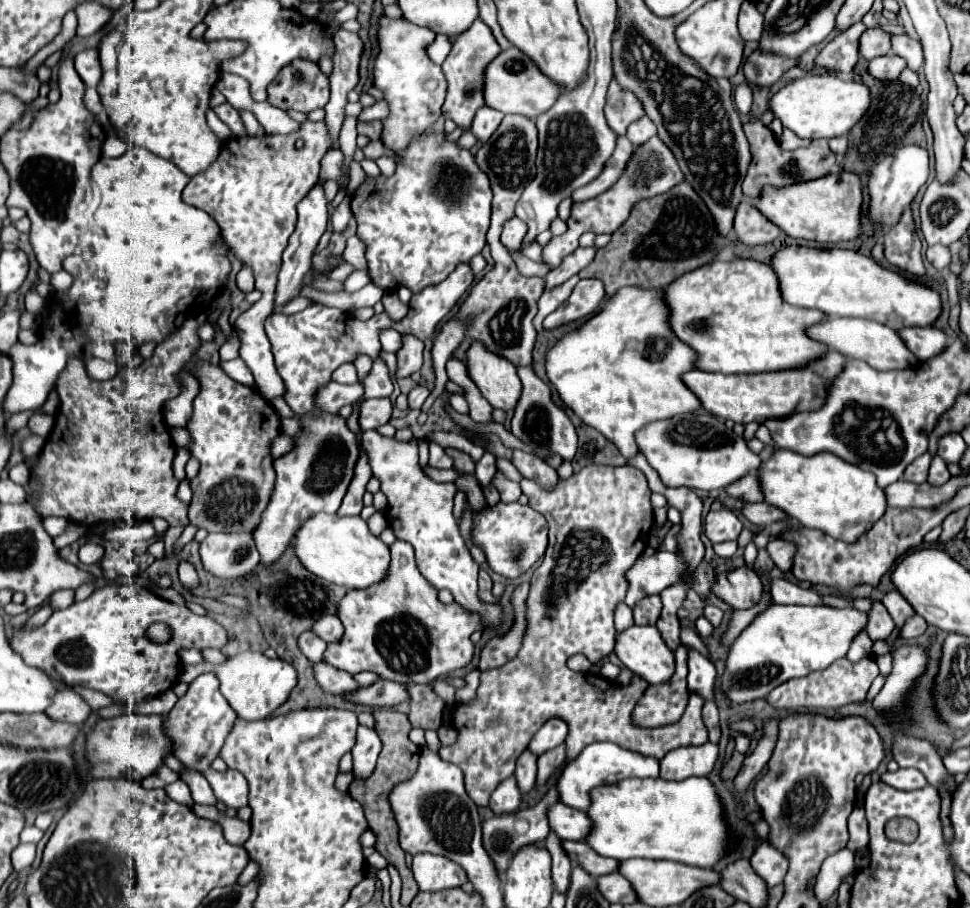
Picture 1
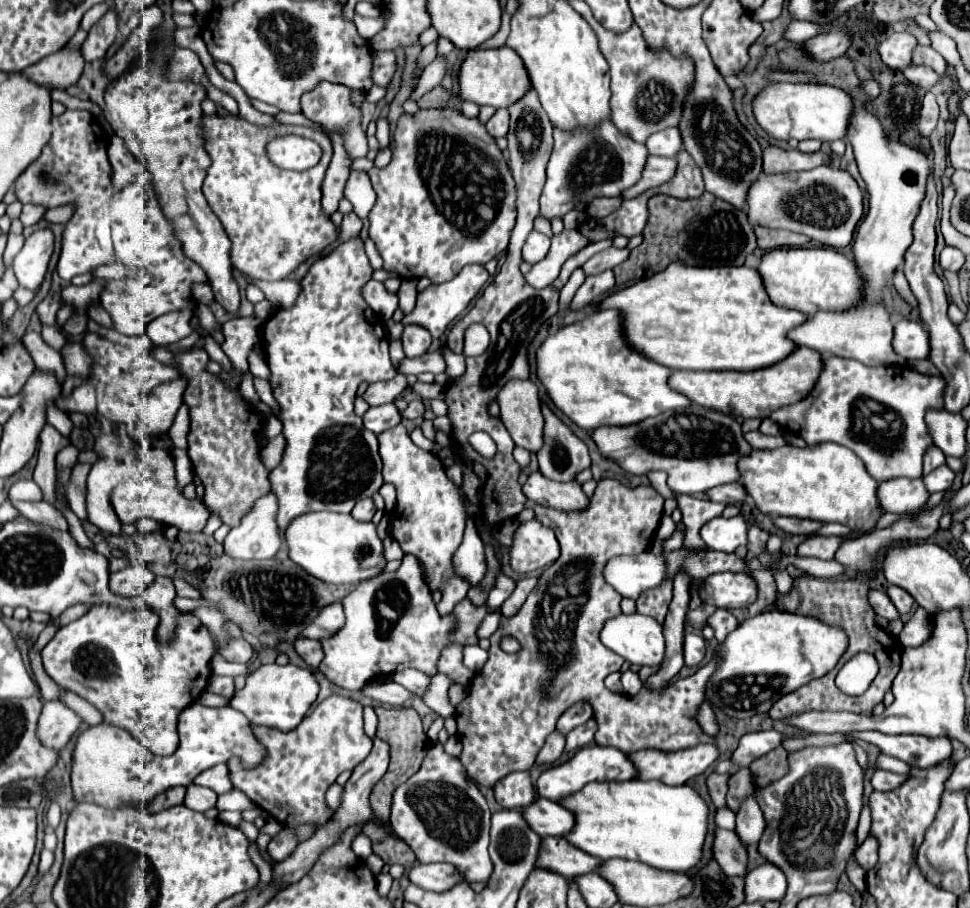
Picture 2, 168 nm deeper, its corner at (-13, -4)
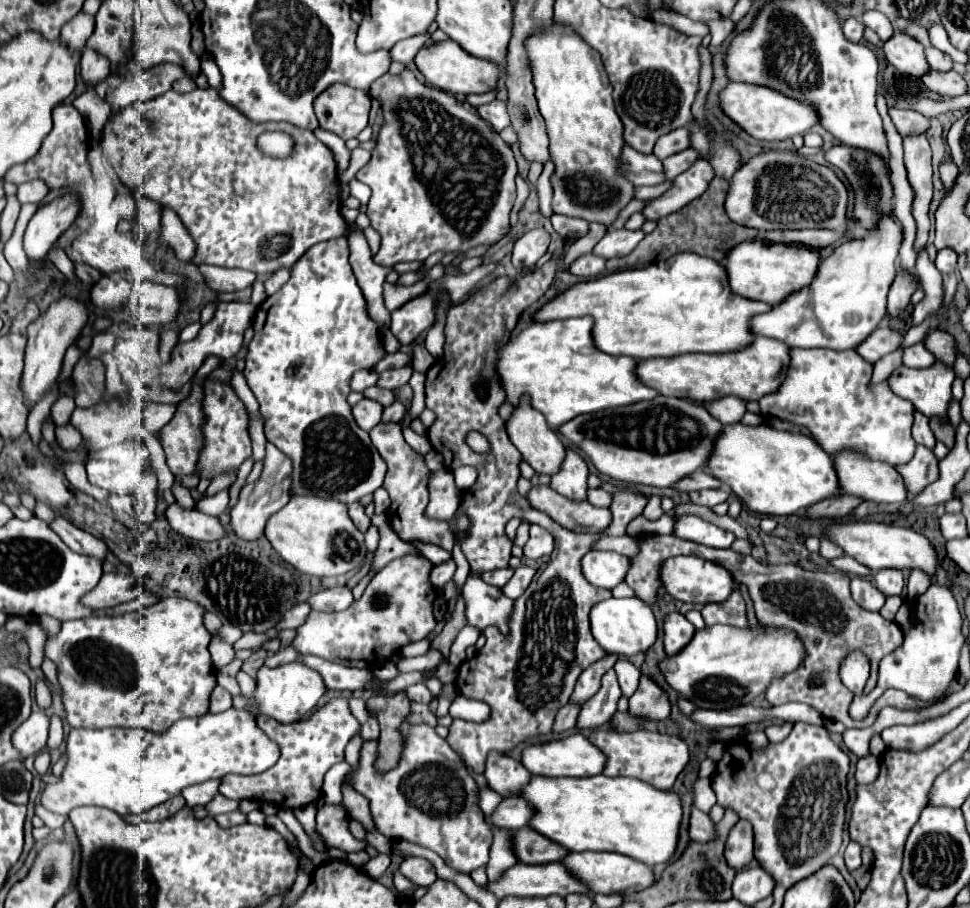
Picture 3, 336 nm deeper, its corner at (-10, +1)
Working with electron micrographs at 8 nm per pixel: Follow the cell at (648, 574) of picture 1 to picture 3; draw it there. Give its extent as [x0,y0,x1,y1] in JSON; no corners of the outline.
[582,552,628,588]

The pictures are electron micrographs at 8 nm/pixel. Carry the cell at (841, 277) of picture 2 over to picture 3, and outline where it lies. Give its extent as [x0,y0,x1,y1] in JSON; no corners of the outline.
[726,240,820,304]

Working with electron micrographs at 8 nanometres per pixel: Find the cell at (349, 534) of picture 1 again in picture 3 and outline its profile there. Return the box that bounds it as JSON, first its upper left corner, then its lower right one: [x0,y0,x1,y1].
[264,496,366,576]

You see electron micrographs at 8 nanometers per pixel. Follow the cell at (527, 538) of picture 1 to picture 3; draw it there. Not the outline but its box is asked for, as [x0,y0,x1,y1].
[524,526,554,560]

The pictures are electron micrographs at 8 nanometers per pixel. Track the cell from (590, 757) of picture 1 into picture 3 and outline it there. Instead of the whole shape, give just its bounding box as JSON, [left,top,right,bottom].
[522,732,604,778]

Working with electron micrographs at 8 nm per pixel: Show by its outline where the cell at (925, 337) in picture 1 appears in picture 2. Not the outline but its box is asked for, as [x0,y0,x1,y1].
[893,319,931,361]

